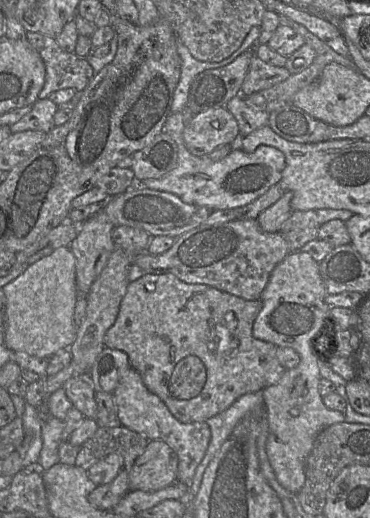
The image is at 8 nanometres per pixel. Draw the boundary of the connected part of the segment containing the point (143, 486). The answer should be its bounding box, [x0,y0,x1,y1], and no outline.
[129,441,178,492]

